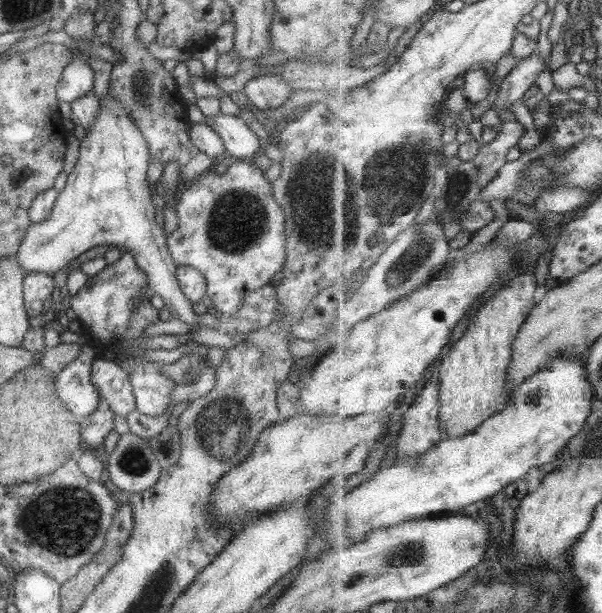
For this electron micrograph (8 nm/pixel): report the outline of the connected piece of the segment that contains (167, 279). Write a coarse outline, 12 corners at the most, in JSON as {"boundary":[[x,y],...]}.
{"boundary":[[108,92],[16,260],[129,252],[172,320],[199,317],[154,220],[149,150]]}

